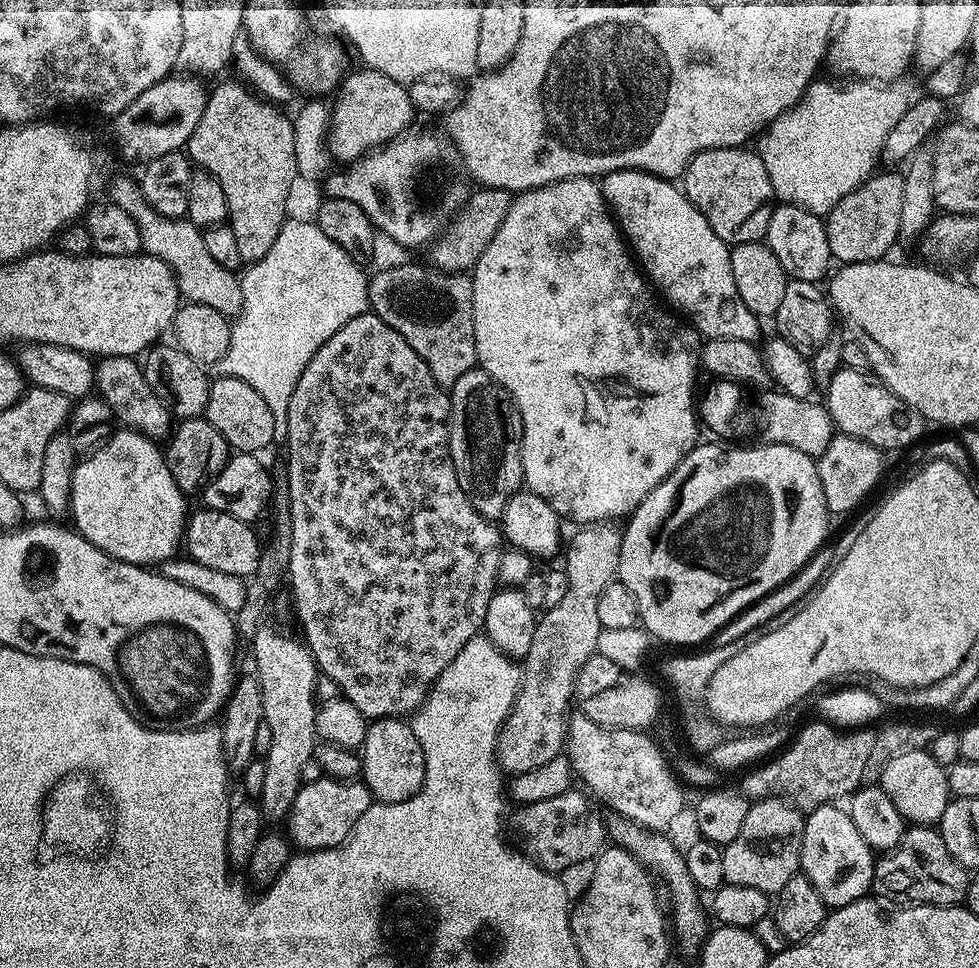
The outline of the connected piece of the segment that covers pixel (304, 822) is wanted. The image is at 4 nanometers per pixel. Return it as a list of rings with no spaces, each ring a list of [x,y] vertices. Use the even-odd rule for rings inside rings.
[[[325,778],[318,782],[302,783],[286,817],[287,835],[300,850],[337,848],[354,830],[358,818],[374,803],[372,792],[363,779],[334,780]]]

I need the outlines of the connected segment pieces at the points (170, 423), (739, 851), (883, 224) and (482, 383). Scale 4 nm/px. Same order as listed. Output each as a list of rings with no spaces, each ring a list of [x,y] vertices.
[[[106,356],[97,359],[95,391],[110,406],[113,417],[120,420],[125,429],[141,432],[143,436],[164,438],[174,427],[174,417],[168,407],[153,394],[144,377],[143,367],[131,356]]]
[[[760,798],[749,803],[748,813],[734,842],[723,845],[722,870],[725,881],[738,886],[754,886],[775,894],[800,872],[805,813],[784,798]]]
[[[896,170],[880,171],[869,176],[853,192],[846,194],[846,198],[842,198],[842,202],[838,202],[838,206],[834,206],[834,210],[828,212],[826,217],[826,238],[830,242],[833,261],[839,262],[841,265],[885,259],[891,253],[888,251],[895,246],[896,240],[899,241],[901,239],[900,227],[902,226],[902,188],[904,186],[904,178]]]
[[[477,366],[471,368],[450,390],[452,410],[448,421],[448,445],[458,474],[458,486],[470,498],[481,516],[498,518],[506,510],[506,502],[524,484],[520,439],[520,411],[504,387]]]

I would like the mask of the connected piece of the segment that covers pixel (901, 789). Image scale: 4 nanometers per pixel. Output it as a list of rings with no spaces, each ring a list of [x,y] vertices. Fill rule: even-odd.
[[[919,748],[898,754],[884,764],[878,783],[882,790],[886,790],[890,802],[894,802],[898,814],[902,814],[902,818],[909,825],[939,825],[950,799],[948,769],[934,759],[931,751]]]

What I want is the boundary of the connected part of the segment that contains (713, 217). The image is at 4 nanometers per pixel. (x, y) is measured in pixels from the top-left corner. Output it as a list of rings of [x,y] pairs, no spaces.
[[[751,147],[711,148],[700,152],[685,170],[682,191],[689,202],[710,222],[710,230],[730,246],[754,244],[768,235],[768,223],[776,195],[770,186],[770,174],[762,166],[759,151]]]

